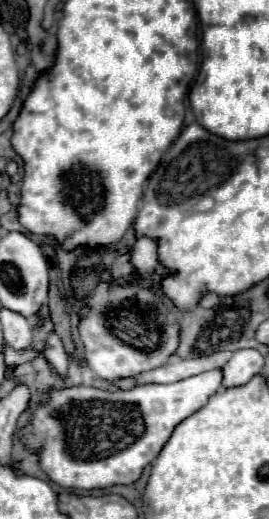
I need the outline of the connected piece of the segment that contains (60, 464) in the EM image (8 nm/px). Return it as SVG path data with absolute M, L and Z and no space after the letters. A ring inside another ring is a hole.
M212 369L176 383L138 385L130 391L102 391L84 385L58 389L52 391L50 399L36 409L34 419L24 429L22 439L32 451L42 453L42 461L40 461L42 469L54 483L62 487L102 489L110 485L130 485L142 475L142 469L156 459L158 451L168 441L172 429L188 415L204 407L220 387L222 387L222 371Z

